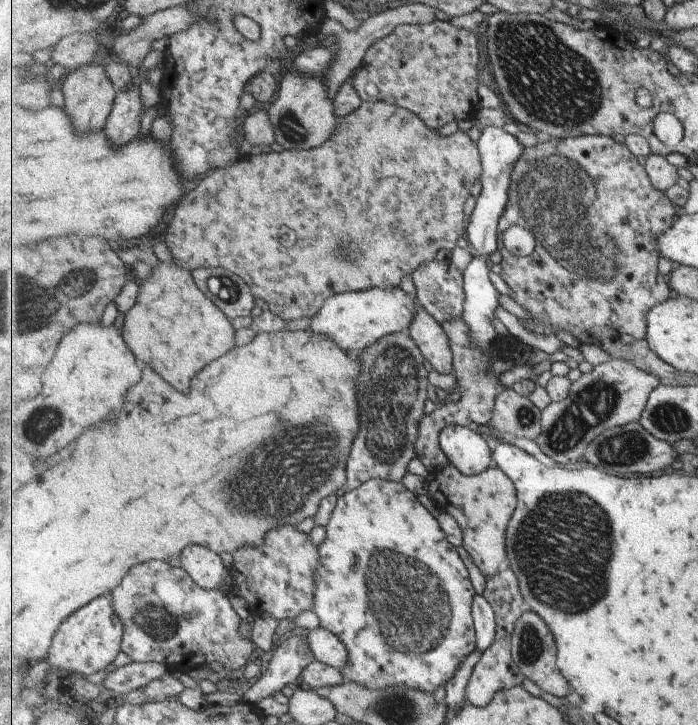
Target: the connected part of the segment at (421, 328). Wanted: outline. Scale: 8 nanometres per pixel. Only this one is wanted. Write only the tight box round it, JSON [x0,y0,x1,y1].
[409,308,454,374]

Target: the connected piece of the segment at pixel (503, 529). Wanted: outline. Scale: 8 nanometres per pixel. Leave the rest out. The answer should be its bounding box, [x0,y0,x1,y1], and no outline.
[426,464,519,578]

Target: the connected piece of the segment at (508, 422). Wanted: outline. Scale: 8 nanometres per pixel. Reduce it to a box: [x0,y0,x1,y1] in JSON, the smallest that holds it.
[490,387,542,441]

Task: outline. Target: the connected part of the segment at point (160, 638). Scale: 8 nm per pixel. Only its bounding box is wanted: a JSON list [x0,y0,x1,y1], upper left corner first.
[110,560,254,671]

